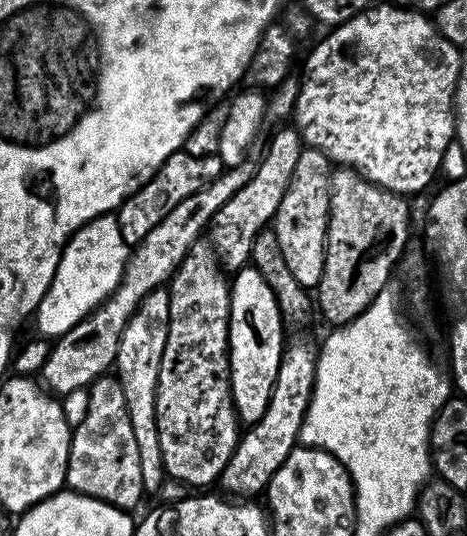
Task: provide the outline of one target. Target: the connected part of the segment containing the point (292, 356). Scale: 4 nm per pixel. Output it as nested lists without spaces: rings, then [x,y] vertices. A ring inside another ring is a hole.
[[[294,341],[283,348],[282,362],[278,368],[274,389],[270,392],[268,407],[261,419],[245,430],[232,459],[222,472],[220,485],[223,485],[228,492],[258,493],[269,486],[270,480],[274,478],[274,472],[296,448],[302,419],[306,416],[310,398],[314,395],[314,373],[317,369],[315,346],[310,346],[306,341]]]

